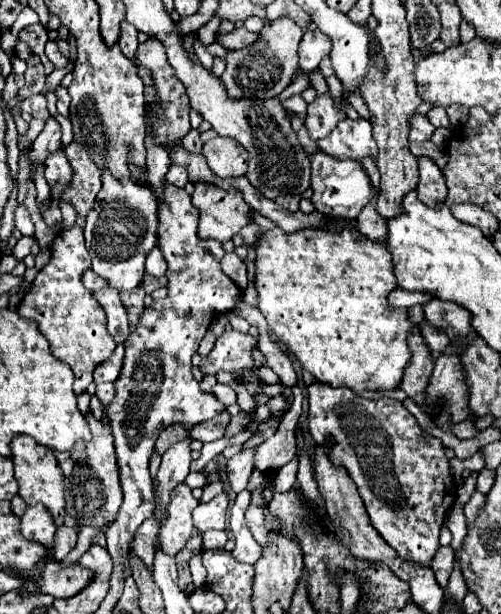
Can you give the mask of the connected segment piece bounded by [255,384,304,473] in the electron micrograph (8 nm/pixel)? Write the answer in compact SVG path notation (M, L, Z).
M299 384L292 387L291 390L293 395L291 409L283 415L283 421L277 427L275 435L265 439L255 449L255 469L263 471L263 473L283 467L297 453L297 447L295 447L295 425L297 425L297 419L302 413L304 397Z

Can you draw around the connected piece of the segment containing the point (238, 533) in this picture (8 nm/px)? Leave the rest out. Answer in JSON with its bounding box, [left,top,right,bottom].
[231,489,261,563]

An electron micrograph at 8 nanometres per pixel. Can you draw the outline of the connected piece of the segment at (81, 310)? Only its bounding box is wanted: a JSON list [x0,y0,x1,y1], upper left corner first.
[17,225,115,395]

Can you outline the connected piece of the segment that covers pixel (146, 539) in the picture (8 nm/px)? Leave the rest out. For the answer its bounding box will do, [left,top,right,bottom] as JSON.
[130,521,157,567]

